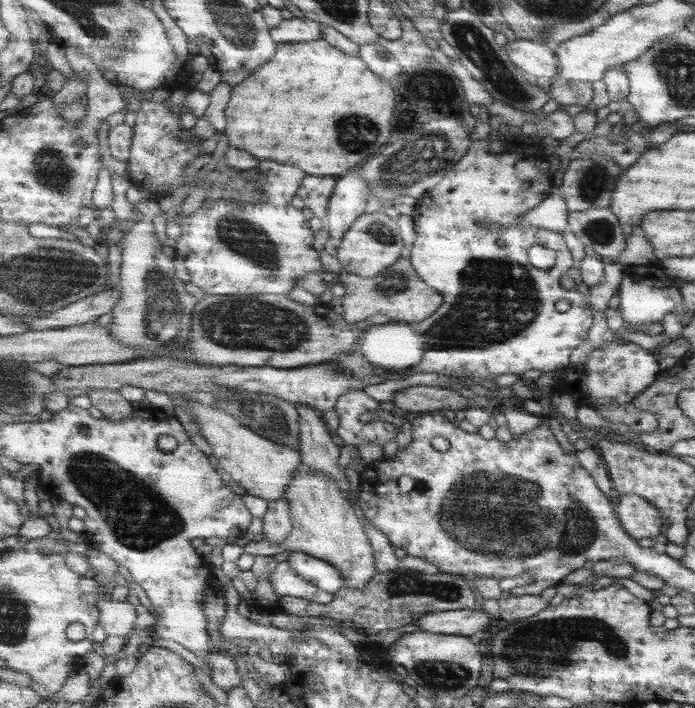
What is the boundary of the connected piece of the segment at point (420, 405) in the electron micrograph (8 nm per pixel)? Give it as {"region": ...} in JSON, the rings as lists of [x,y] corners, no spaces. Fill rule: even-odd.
{"region":[[[411,386],[395,392],[393,406],[401,412],[413,414],[435,414],[445,410],[469,410],[469,400],[457,394],[451,388],[435,388],[435,386]]]}

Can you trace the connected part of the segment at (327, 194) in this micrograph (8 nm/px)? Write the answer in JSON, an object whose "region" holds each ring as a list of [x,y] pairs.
{"region":[[[307,176],[307,182],[303,182],[303,186],[299,188],[299,198],[305,202],[305,206],[313,212],[315,218],[327,220],[335,188],[337,188],[335,178]]]}

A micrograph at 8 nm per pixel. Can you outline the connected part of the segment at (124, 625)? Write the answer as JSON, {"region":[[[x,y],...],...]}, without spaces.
{"region":[[[101,594],[101,620],[99,626],[109,634],[109,636],[123,636],[127,638],[135,626],[137,626],[137,606],[131,606],[129,602],[115,602],[107,600]]]}

